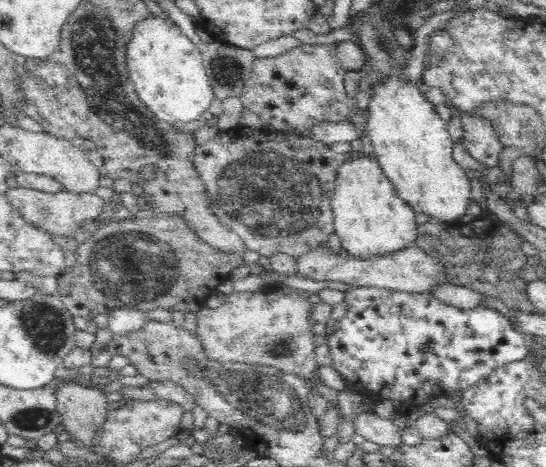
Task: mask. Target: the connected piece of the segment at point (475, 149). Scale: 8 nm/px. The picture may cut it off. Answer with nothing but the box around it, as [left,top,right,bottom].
[461,113,500,166]

